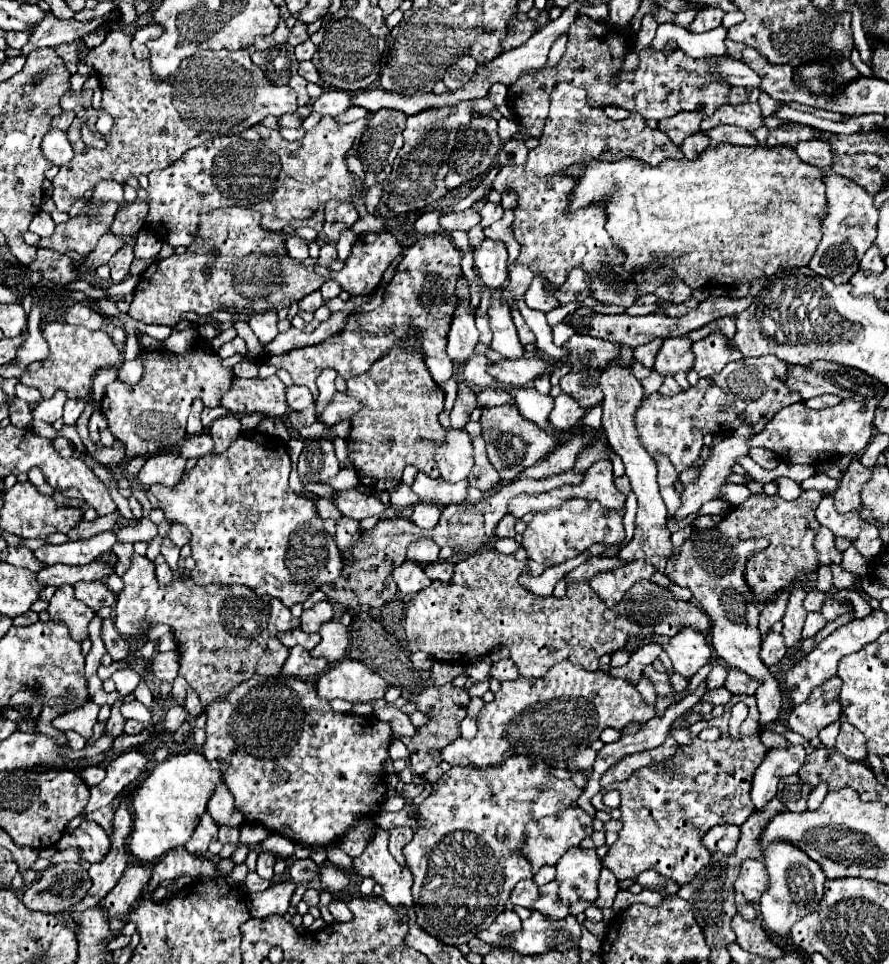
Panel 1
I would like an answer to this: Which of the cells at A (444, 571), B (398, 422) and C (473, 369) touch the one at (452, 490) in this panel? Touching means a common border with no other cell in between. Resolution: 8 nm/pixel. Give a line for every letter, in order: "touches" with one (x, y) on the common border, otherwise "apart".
A: apart
B: touches (429, 474)
C: apart

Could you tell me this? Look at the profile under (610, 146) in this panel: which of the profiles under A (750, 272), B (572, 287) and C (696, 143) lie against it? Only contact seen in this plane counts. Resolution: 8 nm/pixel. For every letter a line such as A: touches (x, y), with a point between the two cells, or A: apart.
A: touches (605, 203)
B: touches (568, 275)
C: touches (681, 151)

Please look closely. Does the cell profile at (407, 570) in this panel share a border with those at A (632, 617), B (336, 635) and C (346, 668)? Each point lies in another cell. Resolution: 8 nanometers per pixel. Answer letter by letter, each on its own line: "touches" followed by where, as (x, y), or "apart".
A: touches (423, 588)
B: apart
C: apart

